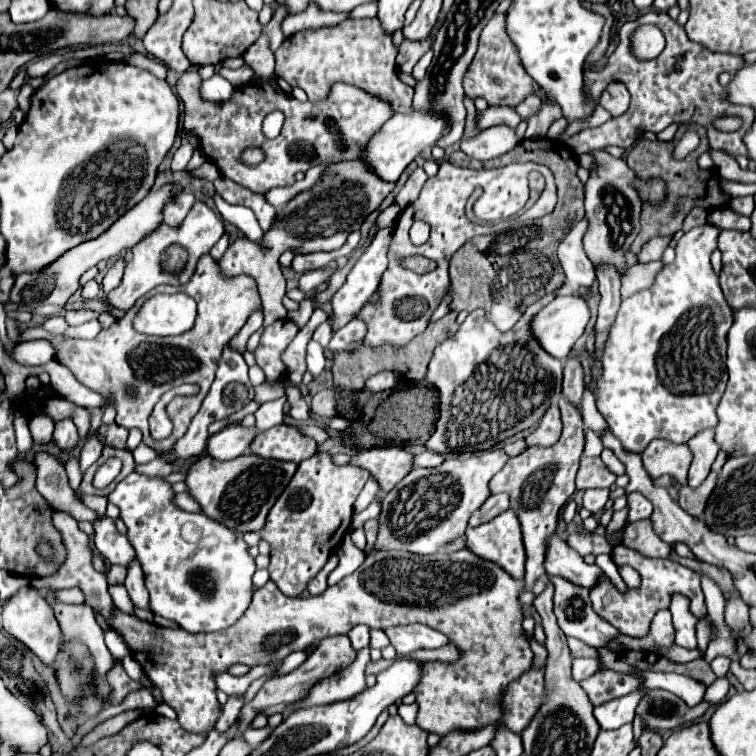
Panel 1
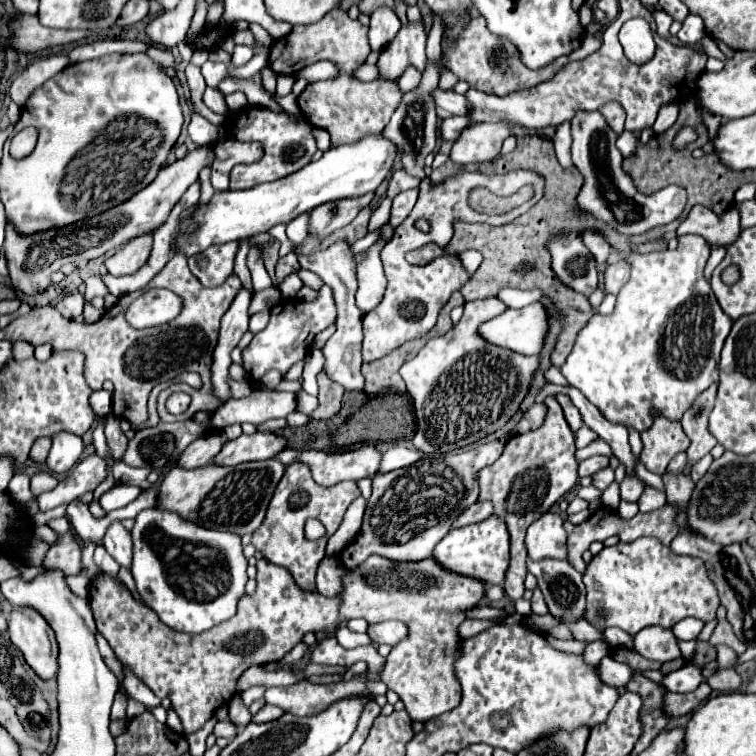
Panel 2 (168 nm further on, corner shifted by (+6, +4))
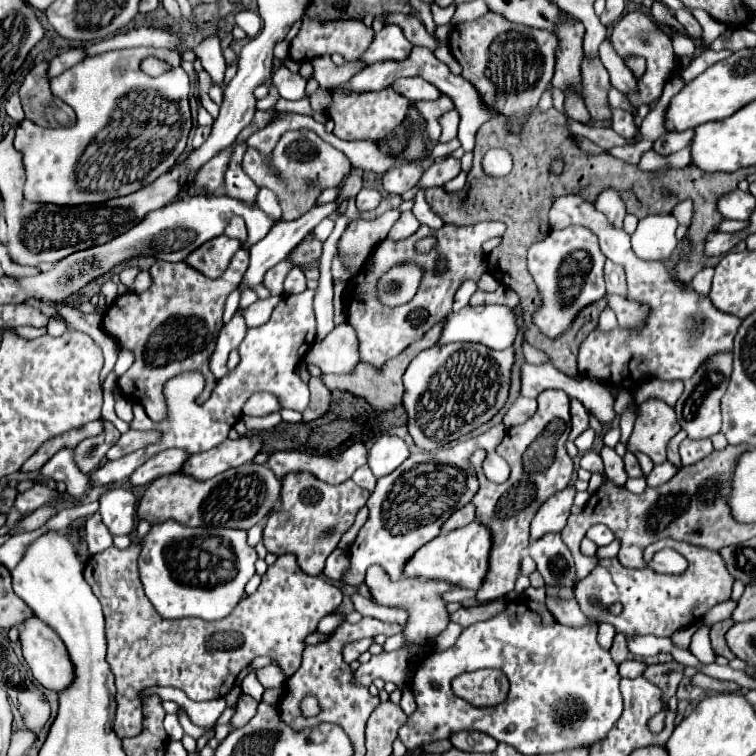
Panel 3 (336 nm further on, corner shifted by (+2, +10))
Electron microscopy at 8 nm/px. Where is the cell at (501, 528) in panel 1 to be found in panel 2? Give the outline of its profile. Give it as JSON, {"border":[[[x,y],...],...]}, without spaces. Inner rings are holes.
{"border":[[[491,515],[489,519],[467,525],[461,529],[451,529],[435,547],[431,555],[441,567],[447,567],[447,571],[453,571],[457,575],[471,575],[473,579],[481,579],[485,585],[501,585],[505,579],[505,571],[509,567],[509,533],[505,523]]]}

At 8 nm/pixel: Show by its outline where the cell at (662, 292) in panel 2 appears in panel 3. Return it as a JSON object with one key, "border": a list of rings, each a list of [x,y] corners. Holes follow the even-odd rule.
{"border":[[[577,195],[559,197],[549,211],[549,223],[553,229],[563,229],[571,223],[589,227],[599,237],[603,255],[625,267],[629,283],[627,299],[649,307],[649,315],[641,327],[615,327],[607,333],[599,329],[591,331],[577,353],[577,371],[581,375],[595,377],[609,387],[627,385],[629,389],[637,389],[635,385],[649,379],[687,381],[713,355],[729,353],[733,349],[733,337],[741,319],[719,311],[707,295],[699,295],[689,283],[683,285],[677,279],[677,263],[689,259],[693,253],[693,243],[687,237],[679,241],[671,257],[665,261],[639,259],[631,249],[629,235],[623,229],[609,227],[605,217],[593,209],[593,203],[587,203]]]}

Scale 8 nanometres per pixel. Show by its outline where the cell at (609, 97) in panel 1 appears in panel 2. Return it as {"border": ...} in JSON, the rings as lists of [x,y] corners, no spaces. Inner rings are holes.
{"border":[[[607,103],[607,105],[603,105],[599,111],[601,111],[601,115],[605,117],[605,121],[609,123],[609,127],[611,127],[617,135],[621,135],[621,133],[623,133],[623,123],[625,123],[625,111],[623,111],[623,107],[617,105],[617,103]]]}

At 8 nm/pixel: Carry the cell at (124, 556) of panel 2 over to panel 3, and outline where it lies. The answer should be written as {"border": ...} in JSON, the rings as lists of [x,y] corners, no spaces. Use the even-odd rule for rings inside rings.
{"border":[[[111,489],[101,495],[99,513],[109,533],[129,535],[135,529],[135,497],[127,489]]]}

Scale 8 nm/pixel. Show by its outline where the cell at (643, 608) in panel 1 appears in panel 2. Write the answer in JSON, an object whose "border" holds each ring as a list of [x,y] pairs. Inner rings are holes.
{"border":[[[653,537],[603,547],[587,565],[583,583],[587,587],[585,621],[599,631],[619,627],[629,635],[637,635],[651,625],[671,629],[685,617],[711,621],[719,607],[719,595],[705,571],[705,563],[697,557],[677,555]]]}

